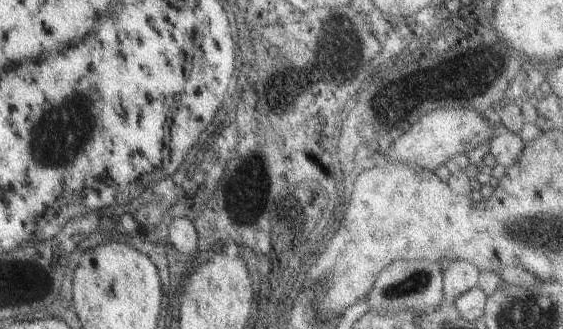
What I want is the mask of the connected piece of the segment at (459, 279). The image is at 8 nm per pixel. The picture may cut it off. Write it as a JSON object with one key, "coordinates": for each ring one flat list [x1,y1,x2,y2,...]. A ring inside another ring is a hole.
{"coordinates":[[466,261,449,263,442,271,442,299,438,308,452,304,458,295,476,287,479,271]]}

